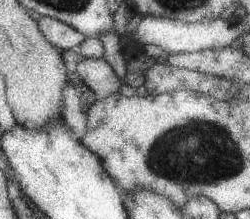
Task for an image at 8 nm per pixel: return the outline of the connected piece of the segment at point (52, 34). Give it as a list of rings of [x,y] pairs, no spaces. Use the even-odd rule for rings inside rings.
[[[42,17],[38,22],[46,38],[62,51],[78,51],[79,46],[87,39],[87,36],[81,30],[61,20]]]

